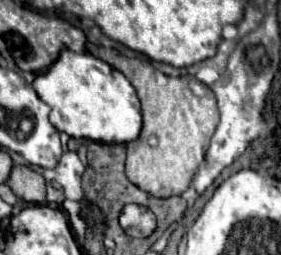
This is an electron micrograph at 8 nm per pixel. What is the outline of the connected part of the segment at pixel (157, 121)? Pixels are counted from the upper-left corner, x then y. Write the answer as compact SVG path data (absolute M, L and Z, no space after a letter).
M87 43L87 49L103 57L111 67L121 71L129 83L135 87L141 109L143 109L143 129L135 141L127 143L127 161L125 161L125 175L127 179L137 185L141 191L153 197L173 197L187 191L191 179L201 165L207 149L209 139L219 123L217 101L213 93L203 97L193 95L189 89L189 77L169 77L157 71L149 61L143 59L129 59L117 51L109 51L97 45Z

